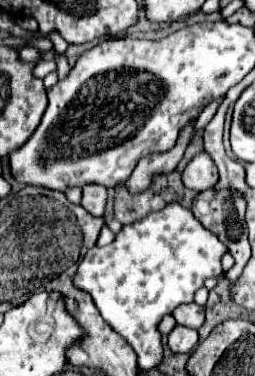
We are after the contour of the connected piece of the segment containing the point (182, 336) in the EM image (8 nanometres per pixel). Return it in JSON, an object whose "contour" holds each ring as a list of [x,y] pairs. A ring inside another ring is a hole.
{"contour":[[[176,325],[168,335],[168,347],[172,353],[190,353],[198,343],[198,331]]]}

